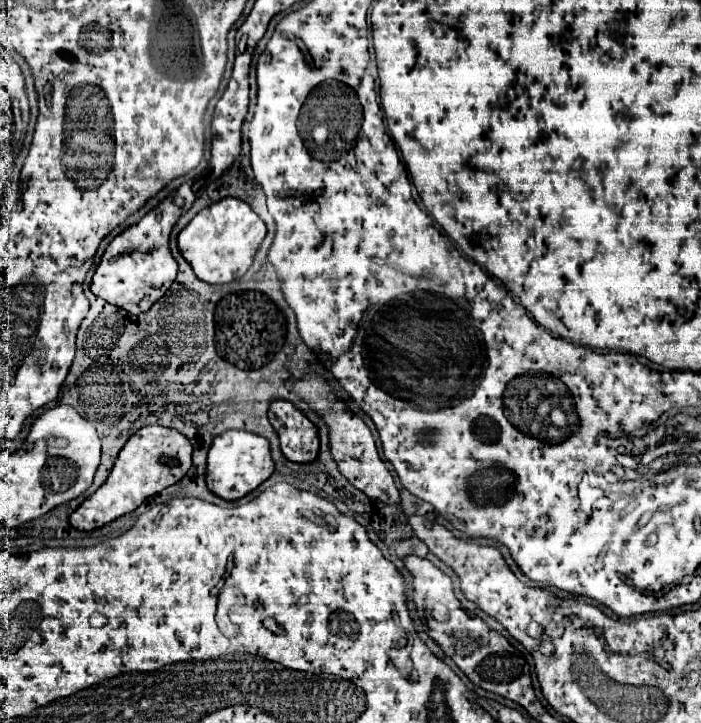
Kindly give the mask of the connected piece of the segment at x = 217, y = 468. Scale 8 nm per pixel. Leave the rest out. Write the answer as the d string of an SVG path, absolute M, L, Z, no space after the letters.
M227 430L217 436L209 448L207 456L207 488L223 500L239 500L245 494L253 492L273 474L273 460L269 452L269 442L263 436L245 432L245 430Z

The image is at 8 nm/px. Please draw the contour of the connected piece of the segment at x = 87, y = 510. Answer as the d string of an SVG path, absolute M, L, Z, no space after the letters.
M145 426L139 432L135 432L127 444L123 446L123 450L117 456L117 462L109 474L109 478L105 480L105 484L101 488L97 488L97 492L93 496L89 496L71 516L69 516L69 524L75 530L85 530L91 532L95 528L101 528L113 520L117 520L123 514L133 512L137 506L141 506L141 502L149 496L159 494L161 490L165 490L167 486L177 484L187 470L191 468L191 442L171 430L171 428L163 428L163 426Z

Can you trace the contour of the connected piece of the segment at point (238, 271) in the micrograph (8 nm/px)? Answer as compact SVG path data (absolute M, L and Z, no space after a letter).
M223 198L203 208L179 234L181 256L191 264L195 276L207 284L227 284L241 278L265 238L265 224L251 210L251 206L239 198Z

